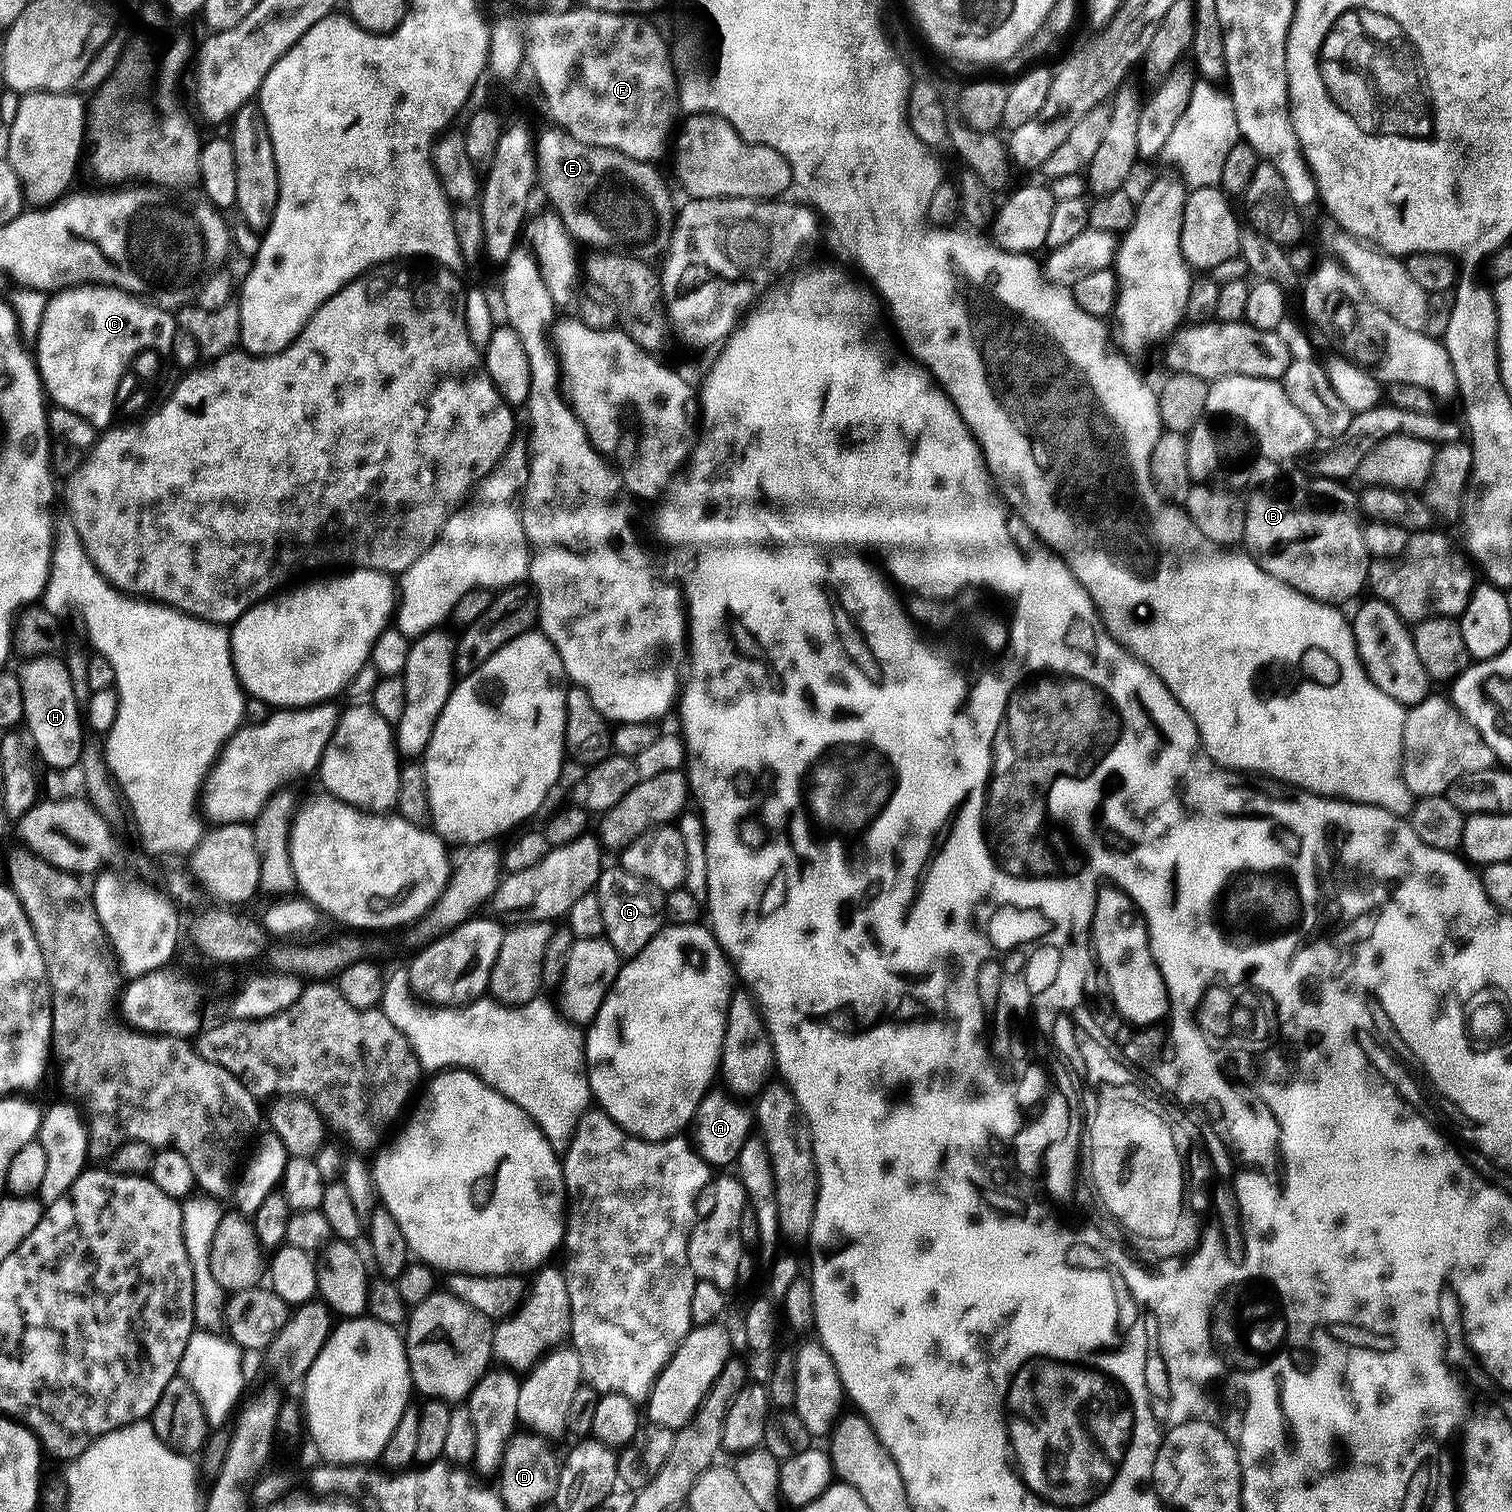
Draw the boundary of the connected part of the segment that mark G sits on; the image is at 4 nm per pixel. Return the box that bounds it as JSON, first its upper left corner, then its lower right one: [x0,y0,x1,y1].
[595,866,665,958]

